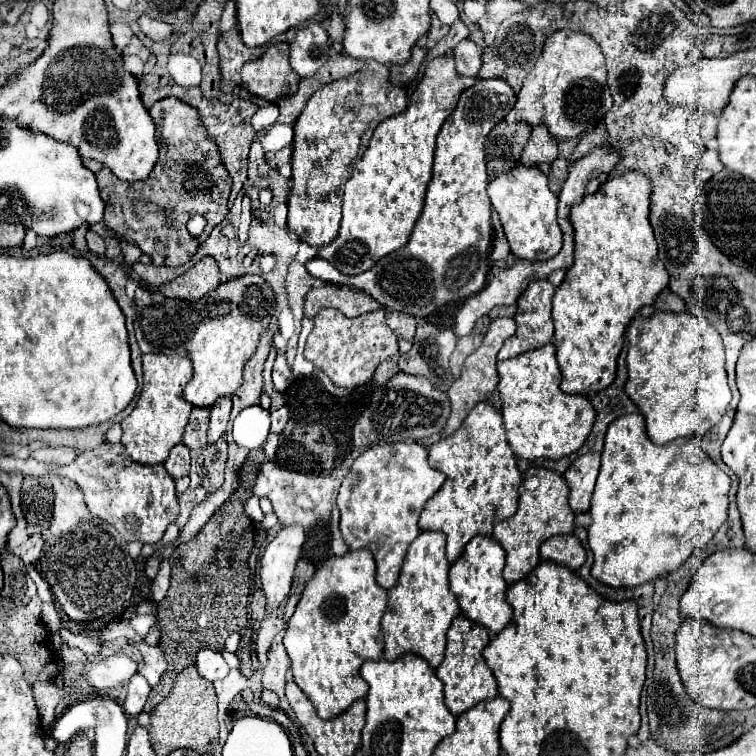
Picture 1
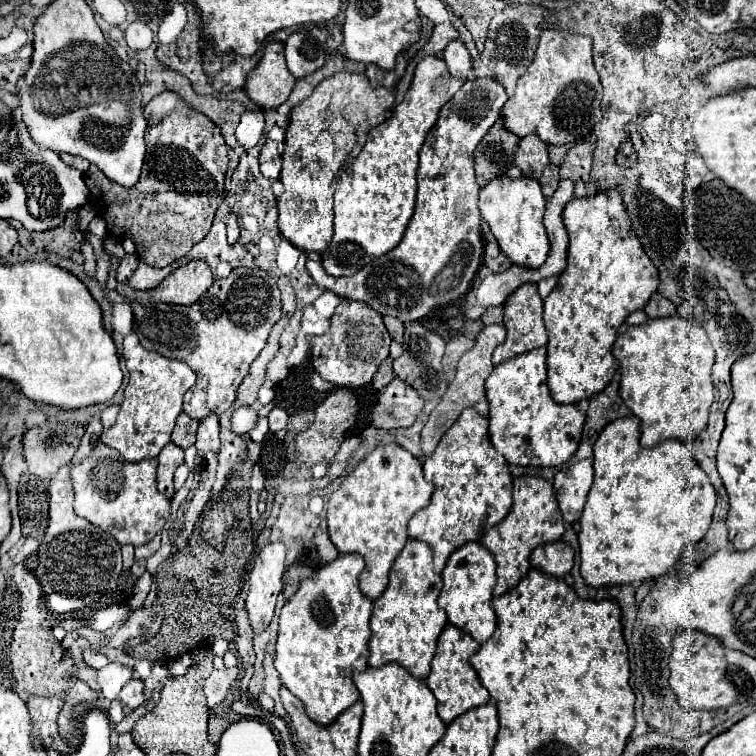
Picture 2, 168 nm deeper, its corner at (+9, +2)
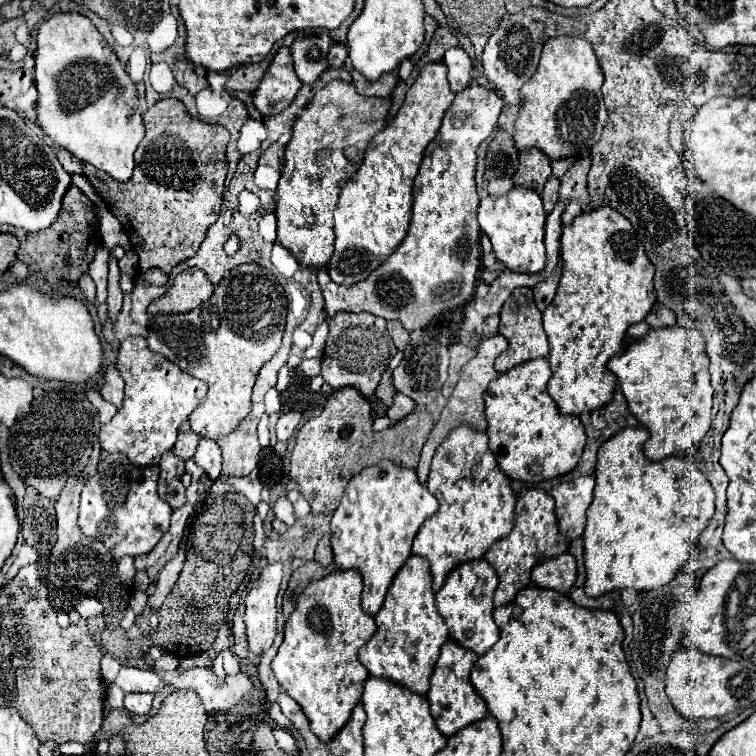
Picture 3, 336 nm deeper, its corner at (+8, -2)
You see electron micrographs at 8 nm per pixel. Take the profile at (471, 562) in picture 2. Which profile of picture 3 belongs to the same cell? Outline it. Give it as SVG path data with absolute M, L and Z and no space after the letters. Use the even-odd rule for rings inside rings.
M480 558L458 566L446 578L446 584L442 586L442 590L436 594L436 610L444 618L450 630L450 638L462 644L464 648L470 648L478 656L488 652L498 642L498 636L500 636L500 630L492 618L492 610L494 610L492 596L496 586L498 586L496 570L484 558Z

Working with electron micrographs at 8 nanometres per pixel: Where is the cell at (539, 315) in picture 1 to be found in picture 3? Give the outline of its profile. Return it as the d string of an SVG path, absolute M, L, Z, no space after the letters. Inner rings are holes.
M518 288L502 306L500 312L500 334L508 340L508 350L502 352L496 362L494 368L498 372L506 372L522 362L528 362L532 358L546 358L550 348L548 348L548 338L546 332L542 328L542 314L534 304L534 296L530 288Z

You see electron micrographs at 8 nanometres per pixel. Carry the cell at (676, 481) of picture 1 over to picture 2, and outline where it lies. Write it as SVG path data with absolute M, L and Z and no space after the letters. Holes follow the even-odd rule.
M619 418L603 428L595 442L595 480L579 520L581 546L581 576L589 586L633 584L665 574L687 546L697 544L709 530L717 492L709 476L695 464L687 444L681 440L665 440L659 446L643 448L639 444L639 418Z

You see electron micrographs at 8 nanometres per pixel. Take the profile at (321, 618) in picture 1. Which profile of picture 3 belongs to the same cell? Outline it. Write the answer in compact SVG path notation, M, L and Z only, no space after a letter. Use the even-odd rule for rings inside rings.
M338 570L322 580L308 584L308 588L298 598L296 608L286 622L284 642L280 644L278 654L272 662L276 680L286 690L286 694L294 698L298 706L306 712L312 732L322 742L332 740L334 734L340 732L340 728L350 720L354 706L362 698L364 680L368 678L368 670L358 660L358 650L374 636L376 624L374 618L362 610L360 596L362 596L362 576L358 570Z

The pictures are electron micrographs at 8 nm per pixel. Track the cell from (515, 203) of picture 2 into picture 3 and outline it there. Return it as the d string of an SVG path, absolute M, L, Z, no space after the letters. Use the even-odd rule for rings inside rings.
M514 186L504 196L484 196L478 208L478 224L482 232L490 238L494 256L512 272L538 274L546 266L544 248L544 222L546 212L542 200L536 192L524 186Z

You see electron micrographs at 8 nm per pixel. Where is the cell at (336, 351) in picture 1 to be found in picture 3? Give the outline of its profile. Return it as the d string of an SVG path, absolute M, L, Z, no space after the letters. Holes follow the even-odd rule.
M338 312L334 318L330 318L330 334L328 334L326 350L322 356L320 376L334 390L352 386L358 392L362 392L364 396L370 396L370 394L374 394L382 372L386 370L390 358L396 352L398 350L386 332L384 318L378 318L368 312L362 312L362 314Z

